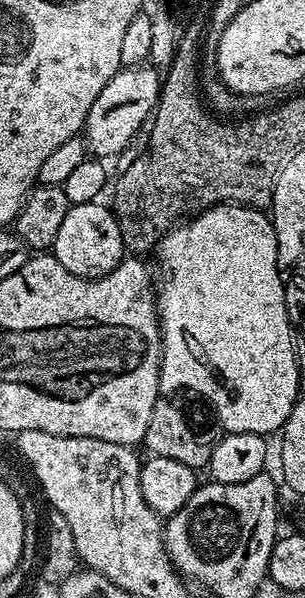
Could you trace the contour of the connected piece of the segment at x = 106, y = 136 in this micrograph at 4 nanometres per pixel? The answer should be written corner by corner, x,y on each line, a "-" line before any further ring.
140,65
138,67
123,67
121,70
119,70
116,75
112,77
112,79
109,81
109,85
105,85
105,89
101,89
101,93
97,93
97,101
93,101
93,109
89,109
89,113
87,114
87,122
85,124
85,142
87,144
88,152
94,158
100,160
100,161
111,161
111,158
114,157
114,155
119,155
122,153
123,150
126,149
127,146
131,143
131,138
134,137
135,134
138,133
139,130
144,130
145,124
152,118
155,104
159,102
159,89
161,86
161,75
160,72
155,72
153,68
151,68
151,65

